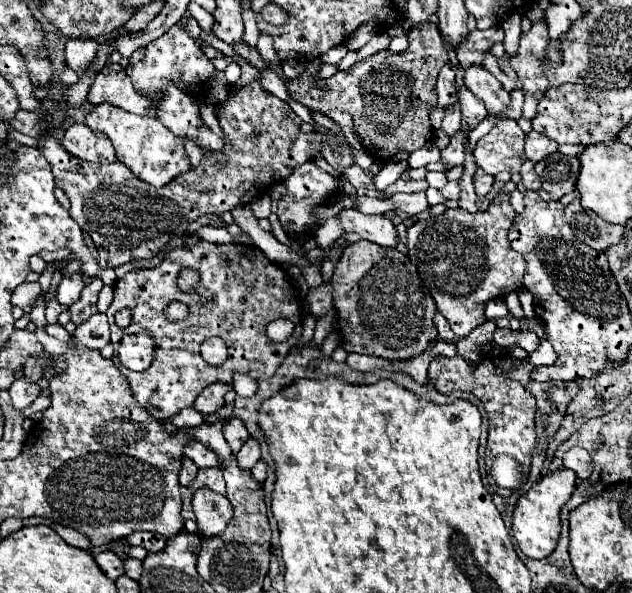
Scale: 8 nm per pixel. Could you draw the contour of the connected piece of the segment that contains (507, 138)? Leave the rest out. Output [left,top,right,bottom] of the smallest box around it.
[474,119,524,175]

